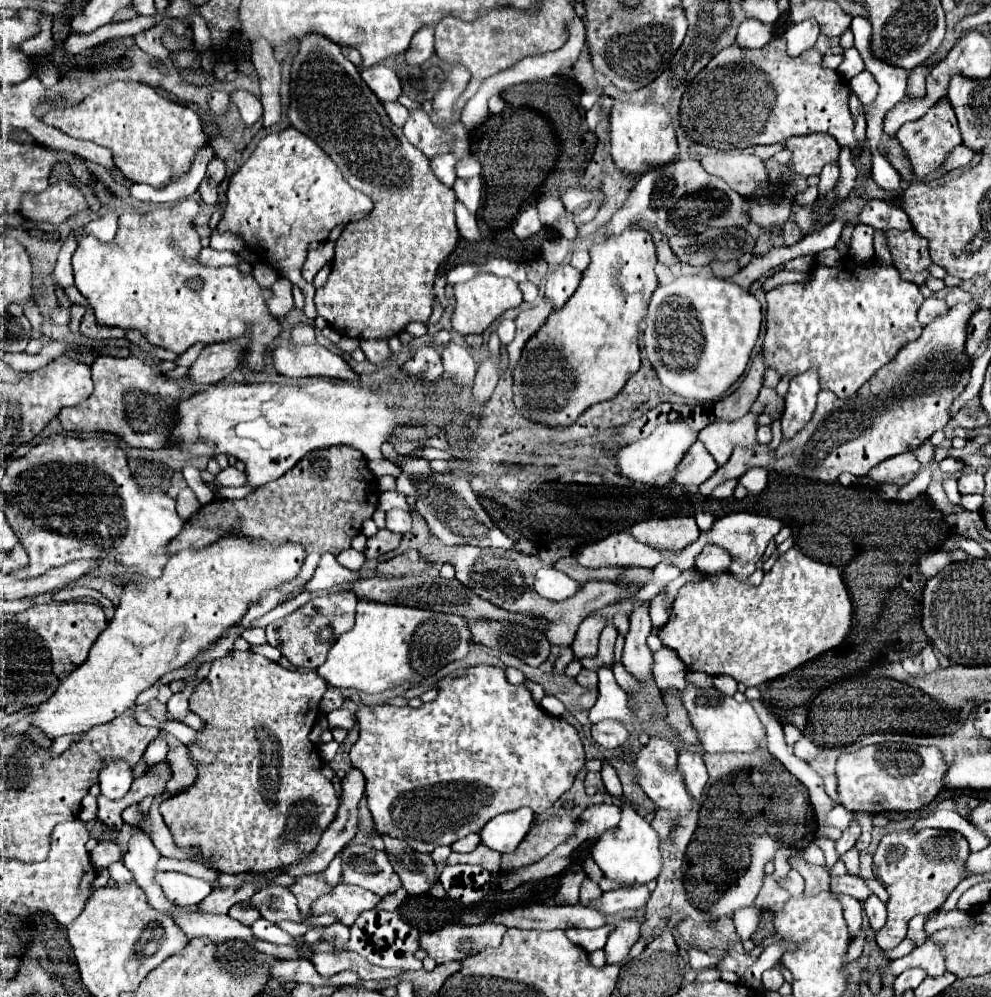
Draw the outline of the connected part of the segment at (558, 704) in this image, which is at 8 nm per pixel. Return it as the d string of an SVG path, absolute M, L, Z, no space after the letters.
M546 695L546 697L540 701L540 707L542 707L548 715L554 715L554 717L560 717L560 715L564 715L564 713L568 711L568 707L566 707L560 699L556 699L556 697L552 697L552 695Z

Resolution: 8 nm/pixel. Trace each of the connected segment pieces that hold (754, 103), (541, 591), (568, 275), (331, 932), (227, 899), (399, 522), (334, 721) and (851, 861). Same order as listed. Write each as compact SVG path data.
M774 37L768 45L760 49L744 49L732 45L722 49L690 83L680 105L680 123L690 133L690 137L702 145L716 149L744 149L752 145L772 145L784 143L794 135L826 133L832 135L840 147L848 145L856 149L854 121L848 109L850 89L838 71L822 65L822 53L812 47L798 57L786 53L784 37Z
M540 569L534 579L534 591L540 597L546 597L550 601L562 601L572 597L580 589L580 583L570 579L568 575L556 571L556 569Z
M562 263L548 273L548 277L546 277L546 297L552 301L554 309L564 305L572 297L572 293L576 291L576 287L580 283L580 275L582 273L576 271L568 263Z
M332 923L328 927L314 927L314 929L320 929L322 935L320 939L326 941L326 943L332 943L336 945L336 951L342 953L344 951L344 945L348 943L348 927L342 925L342 923Z
M260 881L254 883L246 883L240 889L234 887L222 887L222 889L214 889L202 903L200 903L200 913L228 913L228 909L240 901L250 899L250 895L254 895L254 891L258 891L260 887L264 887Z
M390 509L386 511L386 529L406 535L412 529L412 517L410 511L404 509Z
M344 707L328 713L328 731L334 731L338 727L350 731L354 727L354 723L356 723L356 715Z
M848 851L846 855L840 857L840 859L846 863L846 869L848 869L850 875L858 875L858 873L860 873L860 871L858 871L858 857L860 857L858 851Z

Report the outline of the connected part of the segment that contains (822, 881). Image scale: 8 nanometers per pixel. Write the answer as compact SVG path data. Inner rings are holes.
M790 860L789 864L803 876L805 895L816 895L829 890L830 876L823 867L811 865L804 860Z

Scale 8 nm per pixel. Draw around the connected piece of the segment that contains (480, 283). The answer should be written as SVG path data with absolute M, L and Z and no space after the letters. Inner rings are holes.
M478 273L468 283L454 285L454 313L452 313L452 327L460 335L482 333L496 317L500 317L506 309L518 307L522 303L522 291L512 279L496 277L494 273Z

